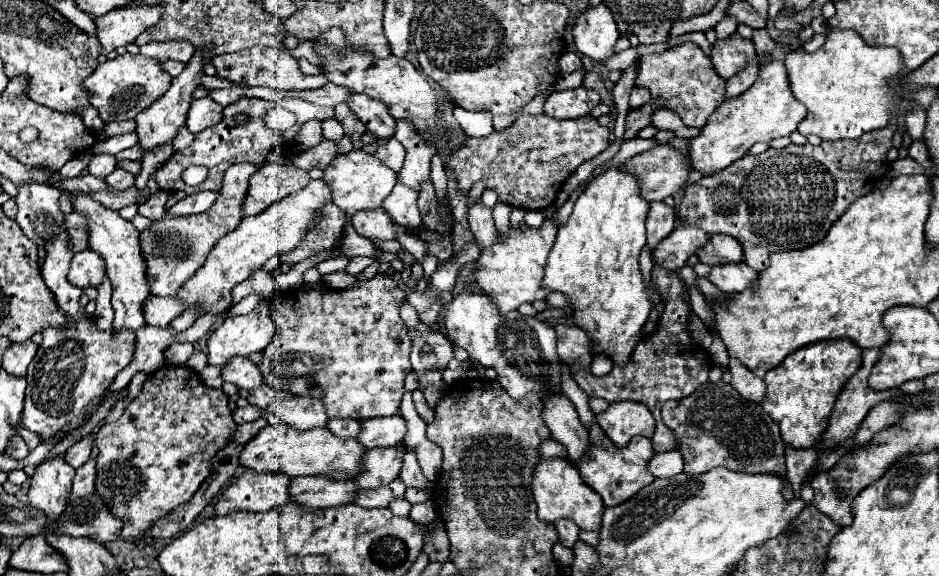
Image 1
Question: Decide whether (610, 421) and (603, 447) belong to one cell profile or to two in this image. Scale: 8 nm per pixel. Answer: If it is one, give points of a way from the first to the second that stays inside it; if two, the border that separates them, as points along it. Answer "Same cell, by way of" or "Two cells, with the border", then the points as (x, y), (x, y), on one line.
Two cells, with the border (596, 421), (603, 429), (603, 432), (620, 447), (629, 444), (635, 436), (641, 435), (652, 439)

